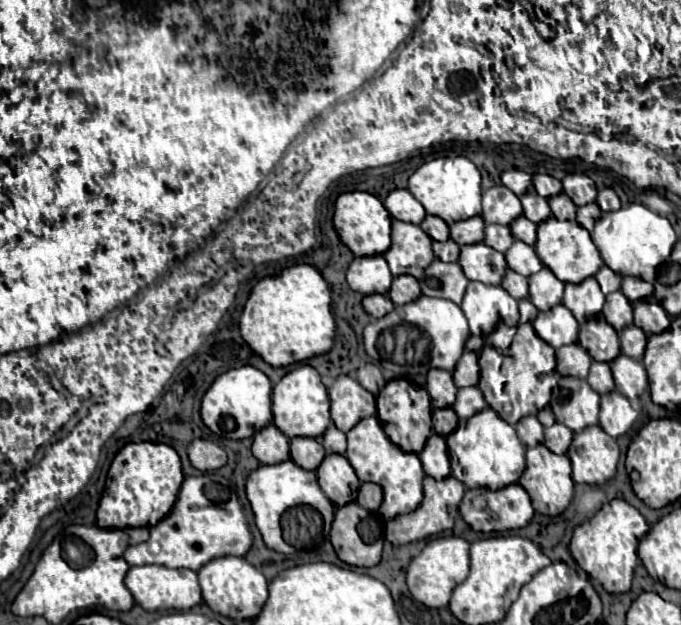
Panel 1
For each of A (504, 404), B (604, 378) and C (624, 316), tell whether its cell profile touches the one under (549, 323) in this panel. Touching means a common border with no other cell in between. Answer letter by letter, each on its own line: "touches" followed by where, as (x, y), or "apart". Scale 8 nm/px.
A: touches (541, 337)
B: apart
C: apart

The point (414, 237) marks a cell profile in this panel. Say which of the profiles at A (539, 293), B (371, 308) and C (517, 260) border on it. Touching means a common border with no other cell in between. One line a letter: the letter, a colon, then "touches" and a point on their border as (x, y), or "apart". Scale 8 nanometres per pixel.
A: apart
B: apart
C: apart

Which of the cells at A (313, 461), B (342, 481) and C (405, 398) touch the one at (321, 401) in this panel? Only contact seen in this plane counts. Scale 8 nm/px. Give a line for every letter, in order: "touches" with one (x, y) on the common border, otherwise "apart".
A: touches (305, 436)
B: apart
C: apart

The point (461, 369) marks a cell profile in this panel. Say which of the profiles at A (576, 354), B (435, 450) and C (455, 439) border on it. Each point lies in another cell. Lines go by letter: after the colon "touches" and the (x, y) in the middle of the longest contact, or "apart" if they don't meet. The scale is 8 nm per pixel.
A: apart
B: apart
C: apart

